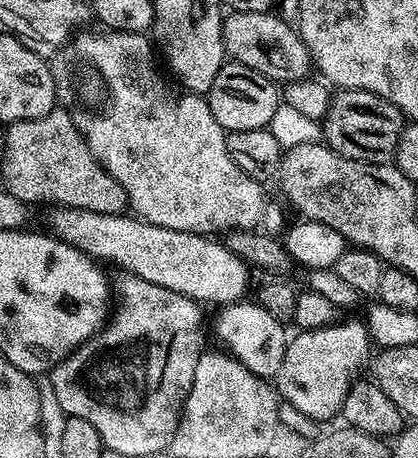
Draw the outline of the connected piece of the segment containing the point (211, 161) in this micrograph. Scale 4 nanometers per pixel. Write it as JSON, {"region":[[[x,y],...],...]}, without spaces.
{"region":[[[113,31],[104,35],[75,36],[54,54],[50,74],[54,77],[57,104],[70,112],[94,157],[106,168],[108,175],[124,187],[129,208],[141,220],[172,231],[216,235],[220,229],[254,229],[262,220],[263,186],[232,163],[226,133],[220,123],[216,123],[209,100],[187,91],[181,94],[183,97],[177,97],[166,86],[165,79],[154,66],[156,53],[149,36]]]}

